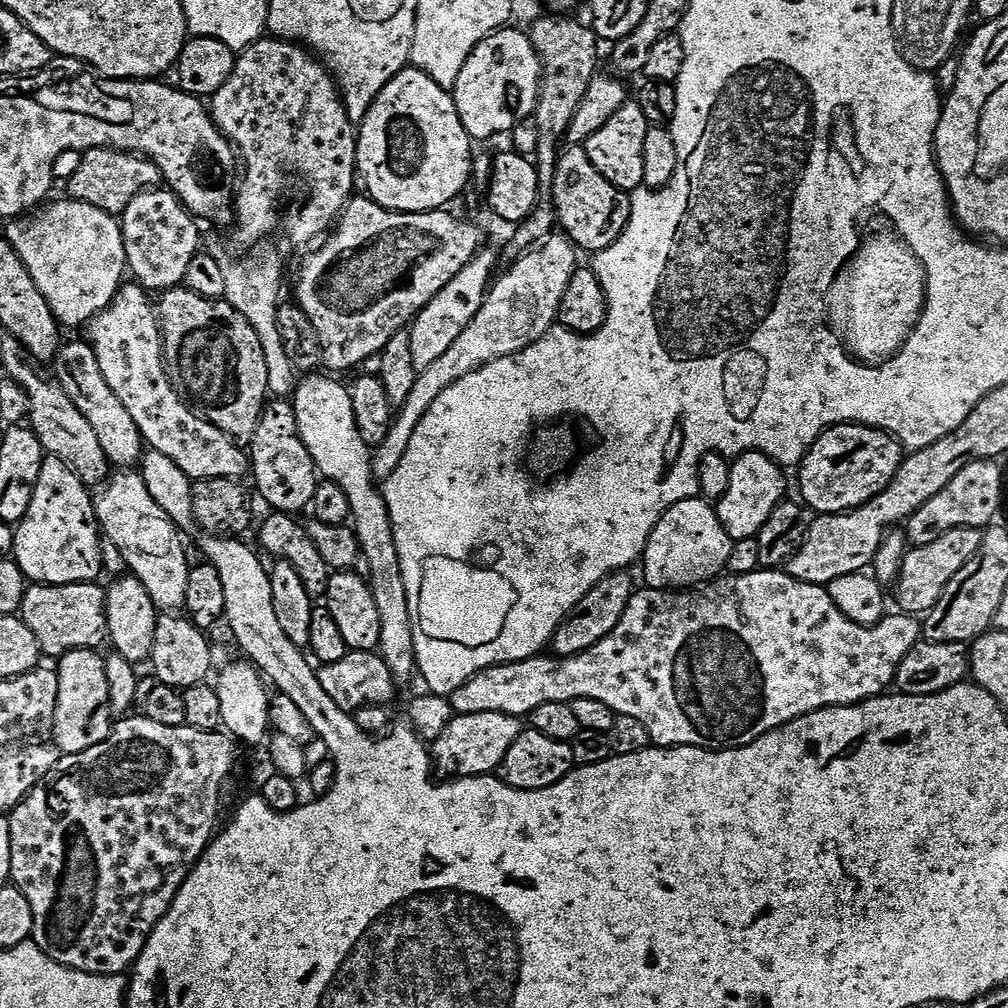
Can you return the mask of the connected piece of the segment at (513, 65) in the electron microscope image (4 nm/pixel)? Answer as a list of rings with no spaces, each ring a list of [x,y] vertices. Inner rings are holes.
[[[505,26],[472,51],[454,89],[462,126],[473,141],[488,140],[512,129],[535,113],[540,97],[540,59],[527,31]]]

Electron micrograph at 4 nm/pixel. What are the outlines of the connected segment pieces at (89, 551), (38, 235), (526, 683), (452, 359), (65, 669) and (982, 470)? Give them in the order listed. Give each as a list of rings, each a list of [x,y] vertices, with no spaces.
[[[45,459],[42,474],[38,474],[38,486],[34,486],[34,498],[26,519],[14,528],[16,546],[14,561],[29,581],[38,584],[87,584],[101,579],[100,542],[102,533],[96,523],[96,505],[93,493],[61,460]]]
[[[71,198],[63,199],[57,204],[49,203],[39,210],[32,210],[19,218],[9,219],[6,238],[12,243],[12,249],[16,251],[18,258],[22,258],[26,270],[30,270],[34,286],[42,290],[42,298],[50,302],[50,310],[56,315],[56,319],[65,329],[80,328],[83,324],[91,325],[97,317],[108,311],[112,299],[122,287],[128,259],[124,249],[124,229],[117,217],[86,202],[78,202]]]
[[[757,570],[741,576],[728,574],[703,585],[699,590],[661,590],[647,586],[641,589],[641,592],[640,589],[633,591],[630,602],[626,606],[626,614],[622,614],[618,626],[614,626],[614,630],[606,634],[602,642],[590,646],[590,650],[577,656],[551,658],[552,660],[547,660],[547,655],[541,654],[530,660],[520,660],[516,664],[499,664],[482,670],[474,674],[470,682],[458,686],[458,690],[452,692],[450,699],[453,713],[457,716],[465,716],[493,712],[526,718],[534,710],[538,710],[538,706],[546,706],[546,702],[571,704],[578,698],[598,698],[598,702],[606,702],[606,706],[610,706],[610,710],[614,710],[617,716],[638,718],[638,722],[646,726],[649,741],[657,748],[680,748],[681,746],[713,750],[741,748],[762,738],[762,734],[770,734],[770,730],[775,728],[784,728],[790,722],[811,712],[817,712],[823,708],[842,708],[845,704],[861,704],[864,700],[873,700],[875,696],[885,695],[894,684],[894,676],[890,670],[896,669],[902,662],[902,658],[906,658],[906,654],[910,654],[912,647],[919,644],[922,639],[923,625],[915,615],[894,612],[894,615],[892,613],[885,615],[880,623],[872,624],[867,628],[858,622],[850,622],[850,618],[846,618],[846,614],[842,614],[838,606],[834,606],[827,587],[795,580],[784,570]]]
[[[553,234],[543,244],[523,253],[520,261],[493,283],[478,314],[474,314],[470,326],[458,334],[454,346],[450,346],[450,350],[446,350],[446,354],[431,366],[419,369],[409,398],[395,413],[384,441],[374,450],[372,474],[377,481],[388,482],[396,475],[418,422],[422,422],[430,406],[434,406],[434,398],[438,398],[442,390],[454,386],[458,378],[466,378],[466,374],[484,368],[490,362],[526,350],[553,328],[560,314],[562,294],[566,294],[566,286],[570,286],[570,278],[578,267],[576,256],[578,252],[571,240]]]
[[[87,648],[59,657],[58,706],[56,707],[56,744],[65,756],[82,754],[98,742],[106,742],[114,727],[110,686],[106,686],[104,656]]]
[[[975,460],[970,462],[926,506],[918,509],[908,521],[906,521],[906,535],[908,543],[913,548],[930,546],[942,534],[946,534],[955,528],[979,528],[981,530],[989,527],[1000,508],[1000,499],[1004,496],[1004,476],[1000,473],[999,463],[996,460]]]

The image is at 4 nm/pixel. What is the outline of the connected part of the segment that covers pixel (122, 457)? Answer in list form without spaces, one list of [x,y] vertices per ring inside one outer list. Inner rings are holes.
[[[72,340],[61,343],[54,361],[56,373],[54,379],[57,384],[66,390],[66,398],[78,406],[78,410],[90,422],[90,426],[98,433],[98,442],[106,454],[109,465],[120,470],[132,470],[141,463],[146,451],[144,436],[138,430],[134,418],[126,411],[126,406],[110,390],[105,376],[102,375],[102,366],[98,366],[98,358],[94,354],[91,343]]]

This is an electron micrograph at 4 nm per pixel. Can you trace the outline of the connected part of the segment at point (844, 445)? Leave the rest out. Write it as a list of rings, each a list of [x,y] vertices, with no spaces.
[[[835,424],[816,439],[812,449],[805,454],[798,465],[801,496],[799,499],[809,509],[812,507],[813,513],[816,514],[852,512],[855,508],[861,508],[863,504],[870,502],[878,494],[882,494],[886,486],[890,486],[894,474],[898,474],[905,455],[905,449],[900,441],[886,432],[881,432],[879,428],[867,428],[865,424]]]

